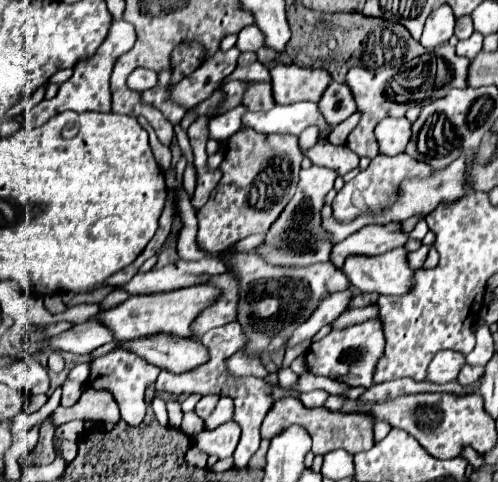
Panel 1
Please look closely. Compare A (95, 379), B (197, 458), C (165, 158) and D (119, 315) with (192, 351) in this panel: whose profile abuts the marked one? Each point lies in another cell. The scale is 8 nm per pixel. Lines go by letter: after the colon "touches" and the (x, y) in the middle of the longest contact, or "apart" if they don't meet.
A: touches (140, 356)
B: apart
C: apart
D: touches (159, 333)

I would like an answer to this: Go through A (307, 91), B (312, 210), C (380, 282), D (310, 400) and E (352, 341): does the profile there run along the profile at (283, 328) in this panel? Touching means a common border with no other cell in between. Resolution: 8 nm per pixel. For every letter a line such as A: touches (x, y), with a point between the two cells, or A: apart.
A: apart
B: touches (286, 266)
C: touches (346, 276)
D: apart
E: apart

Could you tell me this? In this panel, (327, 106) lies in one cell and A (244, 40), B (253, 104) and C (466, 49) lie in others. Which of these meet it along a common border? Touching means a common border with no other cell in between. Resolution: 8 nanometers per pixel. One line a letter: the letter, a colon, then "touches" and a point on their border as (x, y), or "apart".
A: apart
B: apart
C: apart

